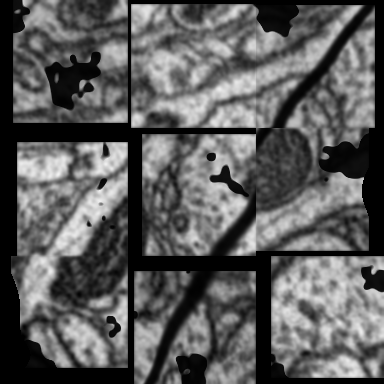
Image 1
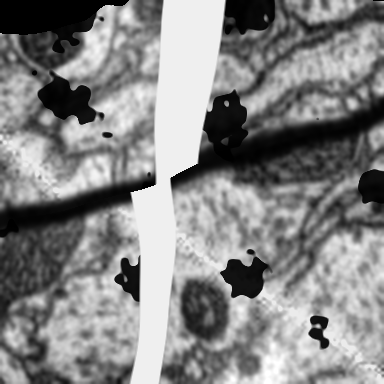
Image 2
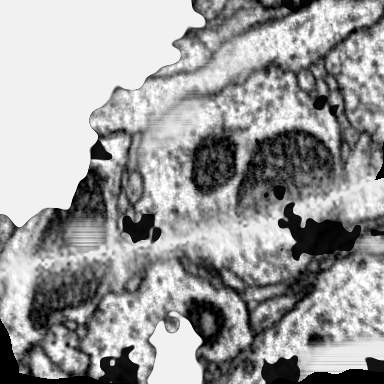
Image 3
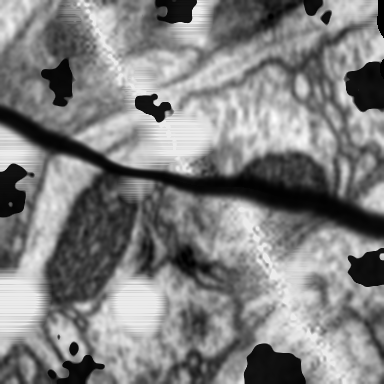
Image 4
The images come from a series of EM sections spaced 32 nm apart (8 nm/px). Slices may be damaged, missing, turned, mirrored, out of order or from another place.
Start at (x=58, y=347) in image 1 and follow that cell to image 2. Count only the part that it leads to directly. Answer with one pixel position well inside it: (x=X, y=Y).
(x=10, y=371)

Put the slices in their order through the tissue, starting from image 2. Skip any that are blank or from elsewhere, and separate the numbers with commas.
2, 3, 4, 1

